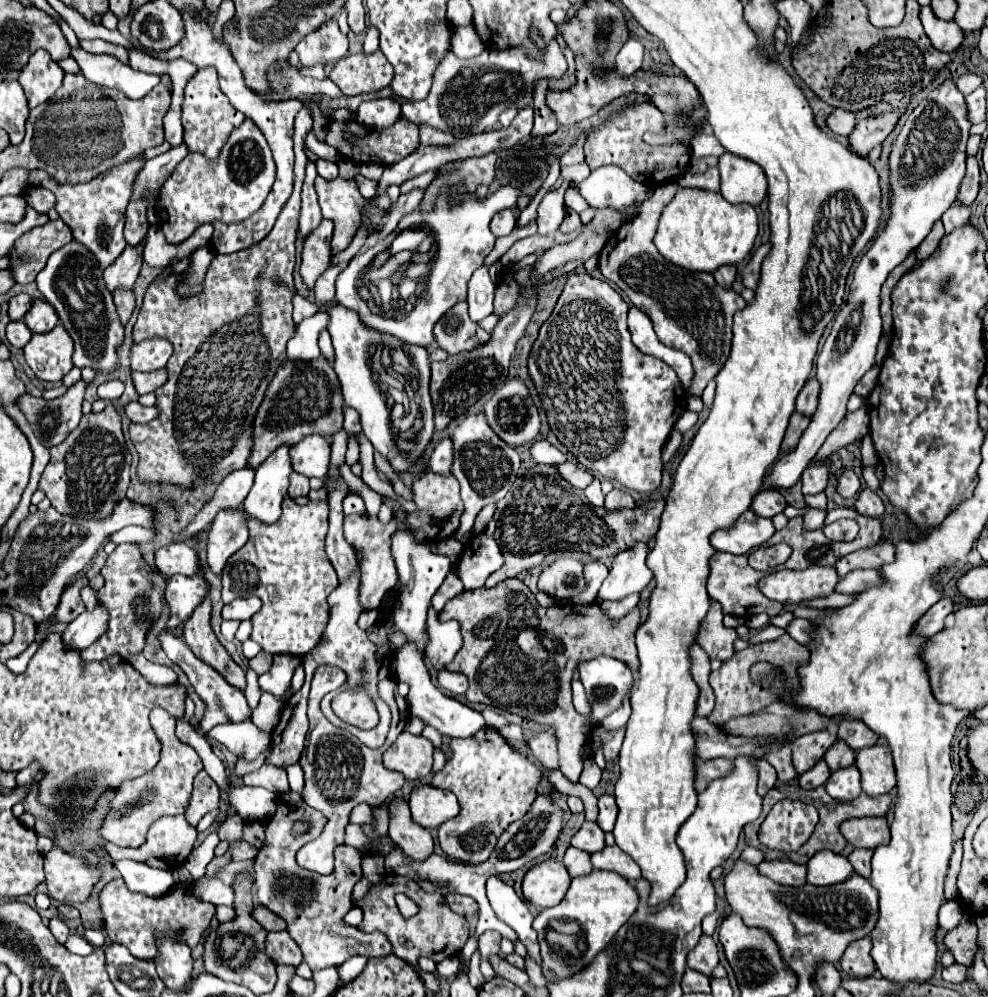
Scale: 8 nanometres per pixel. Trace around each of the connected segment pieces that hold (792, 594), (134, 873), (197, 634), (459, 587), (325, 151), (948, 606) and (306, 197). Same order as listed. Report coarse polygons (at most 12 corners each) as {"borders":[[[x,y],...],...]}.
{"borders":[[[835,568],[777,570],[759,592],[781,604],[829,596]],[[133,860],[115,866],[130,891],[158,897],[173,886],[170,870]],[[207,596],[183,626],[191,652],[245,690],[245,672],[209,624]],[[451,570],[431,604],[441,612],[451,598],[463,592],[461,580]],[[313,130],[305,136],[305,148],[317,158],[339,160],[333,146],[317,140]],[[941,598],[917,622],[915,632],[933,636],[953,612],[953,600]],[[307,164],[301,192],[301,240],[323,220],[313,188],[315,164]]]}

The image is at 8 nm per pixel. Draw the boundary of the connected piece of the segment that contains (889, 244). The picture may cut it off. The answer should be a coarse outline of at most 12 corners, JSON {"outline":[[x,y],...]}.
{"outline":[[929,92],[891,144],[891,216],[817,356],[819,406],[761,490],[797,484],[875,366],[881,286],[955,202],[963,94]]}

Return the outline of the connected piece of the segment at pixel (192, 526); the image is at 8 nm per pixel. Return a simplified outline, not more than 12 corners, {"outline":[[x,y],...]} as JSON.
{"outline":[[255,470],[229,474],[203,510],[179,532],[183,542],[207,528],[221,510],[241,506]]}

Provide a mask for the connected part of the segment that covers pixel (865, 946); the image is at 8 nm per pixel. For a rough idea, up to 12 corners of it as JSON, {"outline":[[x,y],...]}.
{"outline":[[869,936],[851,942],[841,968],[855,978],[875,972]]}

